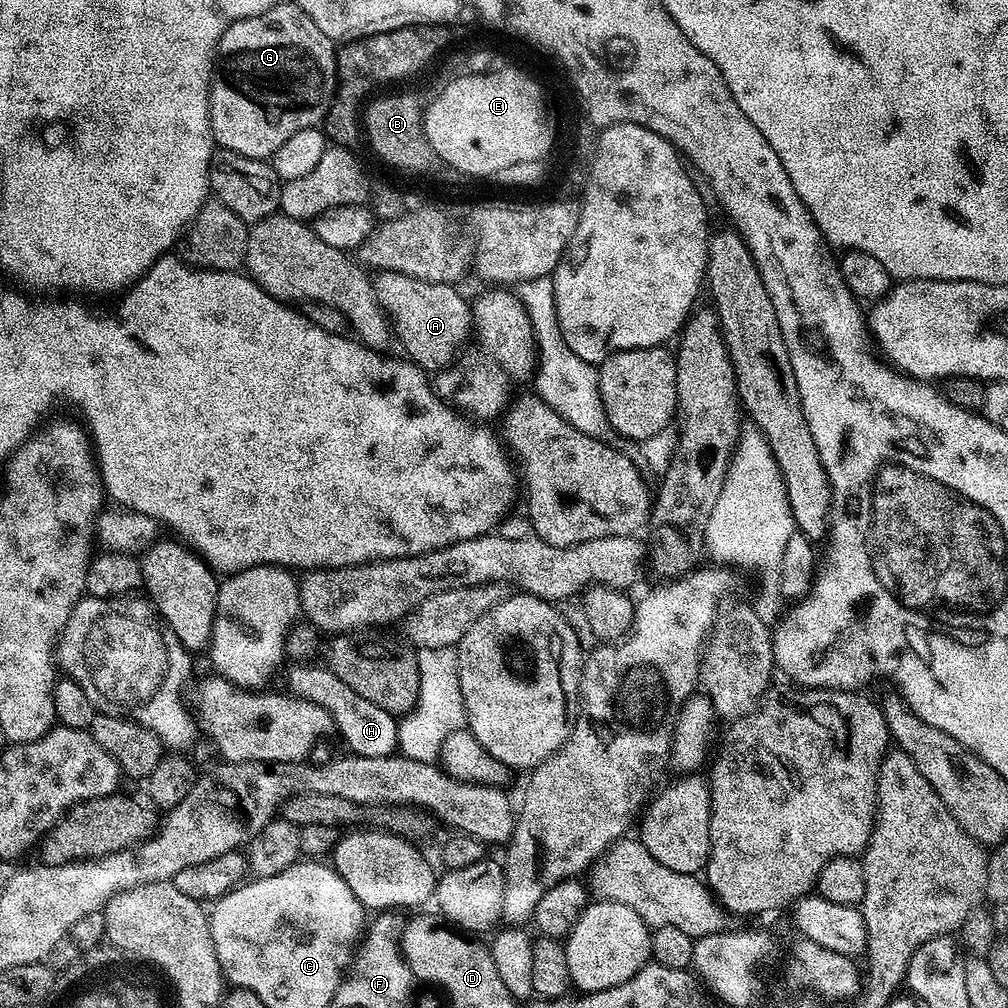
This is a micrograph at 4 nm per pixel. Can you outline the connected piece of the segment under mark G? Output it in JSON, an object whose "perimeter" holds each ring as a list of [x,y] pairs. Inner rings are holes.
{"perimeter":[[[282,2],[262,14],[242,18],[224,31],[220,39],[220,45],[216,47],[212,87],[208,90],[208,117],[212,123],[213,141],[221,149],[237,152],[246,158],[267,161],[276,153],[278,146],[282,146],[282,142],[286,142],[286,138],[290,138],[290,134],[294,134],[298,130],[317,127],[323,121],[324,116],[328,113],[328,108],[332,104],[332,97],[336,95],[336,85],[337,65],[334,42],[326,34],[322,34],[322,30],[318,30],[318,26],[314,26],[314,22],[295,2]]]}

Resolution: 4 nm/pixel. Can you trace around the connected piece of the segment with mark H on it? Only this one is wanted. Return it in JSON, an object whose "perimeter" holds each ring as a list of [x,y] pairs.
{"perimeter":[[[298,666],[290,676],[289,688],[304,700],[322,706],[332,716],[335,731],[340,732],[347,748],[353,755],[380,758],[393,755],[399,747],[399,721],[392,713],[375,706],[362,695],[355,693],[349,684],[338,678],[326,666]]]}

